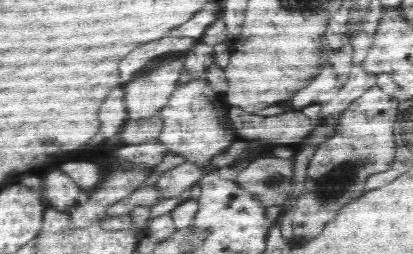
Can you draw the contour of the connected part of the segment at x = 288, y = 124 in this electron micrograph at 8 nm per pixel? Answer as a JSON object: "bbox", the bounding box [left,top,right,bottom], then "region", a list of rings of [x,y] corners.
{"bbox":[228,107,312,143],"region":[[[230,107],[228,117],[234,131],[246,139],[260,139],[270,143],[300,143],[312,129],[312,121],[300,111],[290,111],[274,117],[250,115],[240,107]]]}

